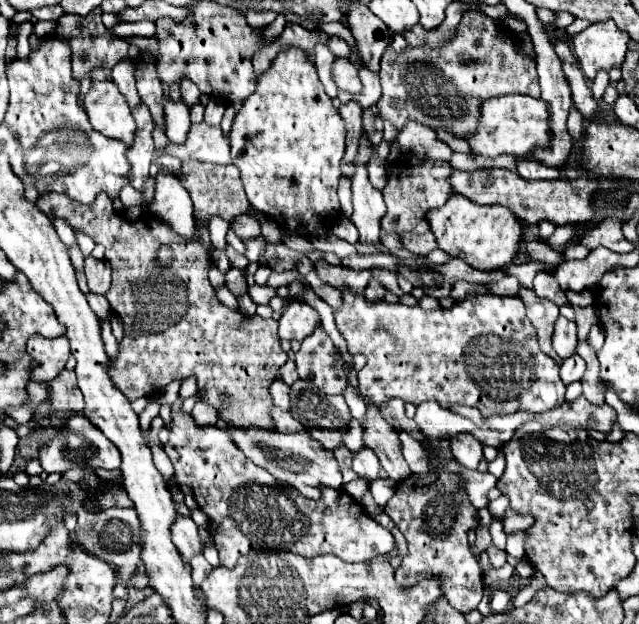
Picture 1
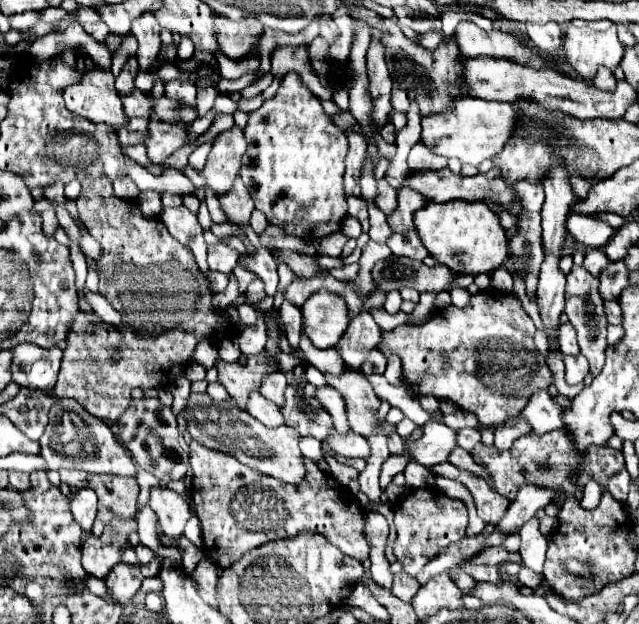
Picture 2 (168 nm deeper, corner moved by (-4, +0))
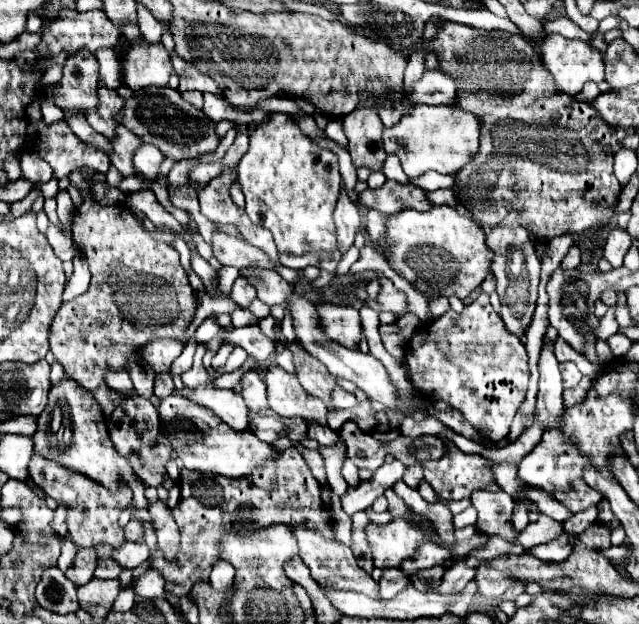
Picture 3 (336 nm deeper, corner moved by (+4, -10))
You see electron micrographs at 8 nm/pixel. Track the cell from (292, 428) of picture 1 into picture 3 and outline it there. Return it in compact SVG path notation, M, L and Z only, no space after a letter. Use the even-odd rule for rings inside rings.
M213 384L197 386L195 390L183 388L181 394L209 410L213 410L223 422L227 422L233 430L249 430L249 410L243 398L233 390L219 390Z

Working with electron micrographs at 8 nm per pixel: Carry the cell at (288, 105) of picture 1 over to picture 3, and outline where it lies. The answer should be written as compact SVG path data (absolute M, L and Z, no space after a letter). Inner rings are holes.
M273 114L269 120L257 124L249 132L249 150L239 160L237 174L247 202L247 216L251 222L261 222L261 226L273 234L279 252L293 252L301 256L317 250L337 250L333 210L341 188L339 162L333 150L323 148L305 136L293 118L287 114Z

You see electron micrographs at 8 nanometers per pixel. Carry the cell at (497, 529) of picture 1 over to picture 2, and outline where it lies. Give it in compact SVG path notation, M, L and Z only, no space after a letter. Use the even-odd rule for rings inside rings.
M449 462L435 464L429 470L433 470L435 474L441 474L445 478L453 478L453 480L461 482L473 494L475 508L485 522L497 524L503 518L503 514L509 506L509 500L507 500L507 496L501 496L497 490L493 490L485 478L481 478L481 476L469 472L469 470L455 468Z

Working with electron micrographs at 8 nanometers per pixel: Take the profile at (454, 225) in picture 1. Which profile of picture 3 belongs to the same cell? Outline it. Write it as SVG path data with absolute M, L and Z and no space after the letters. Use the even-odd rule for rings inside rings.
M435 206L429 212L403 210L389 216L385 246L393 254L389 262L391 268L409 282L417 280L421 292L457 296L461 300L489 276L491 260L495 256L479 224L451 206Z

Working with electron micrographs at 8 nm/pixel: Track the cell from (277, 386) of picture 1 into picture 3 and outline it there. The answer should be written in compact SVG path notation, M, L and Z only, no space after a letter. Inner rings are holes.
M249 370L247 374L243 374L241 382L243 382L241 396L245 398L249 410L259 412L259 410L267 408L267 386L265 386L263 378L255 370Z

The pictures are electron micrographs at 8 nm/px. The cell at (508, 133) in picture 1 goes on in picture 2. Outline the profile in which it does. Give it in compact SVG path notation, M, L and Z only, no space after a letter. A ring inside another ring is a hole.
M469 96L453 98L453 108L447 108L439 114L421 116L421 142L427 148L435 148L435 154L439 156L457 158L461 164L479 166L483 160L493 158L503 150L505 142L513 132L515 116L519 116L519 112L515 112L511 104L475 100Z

